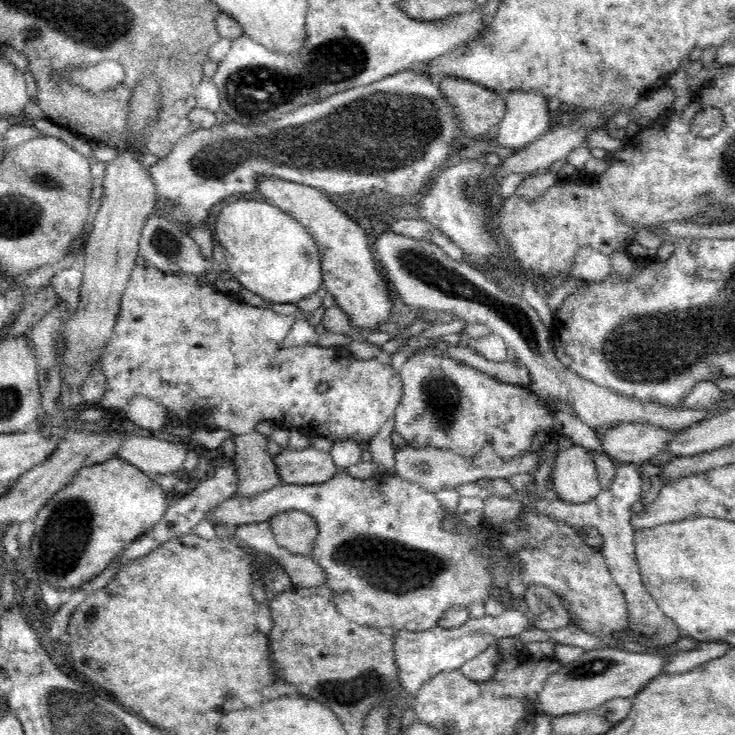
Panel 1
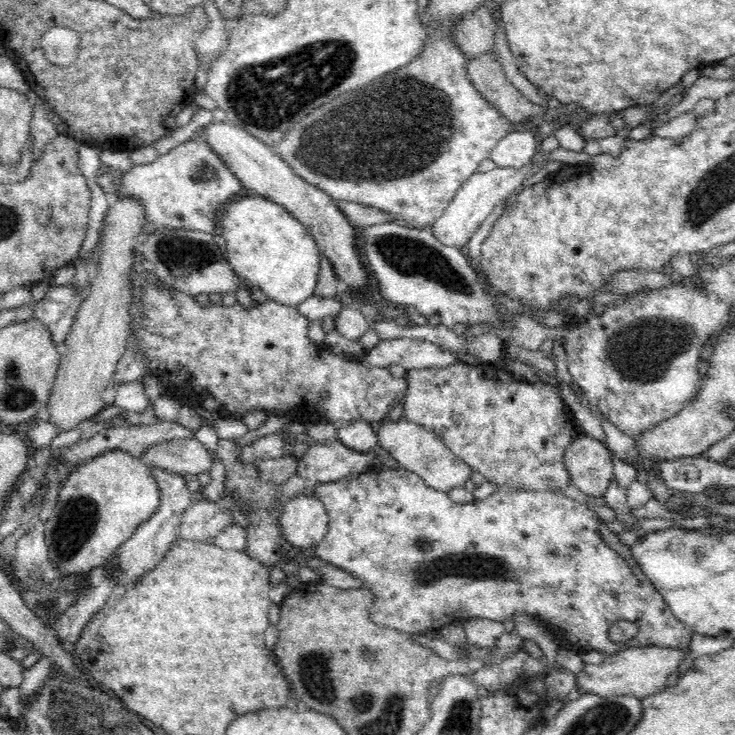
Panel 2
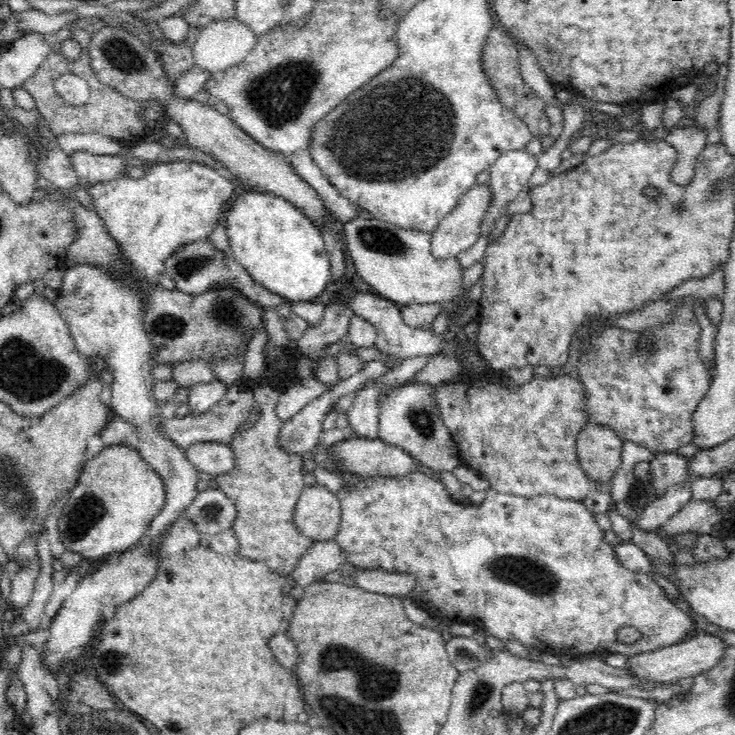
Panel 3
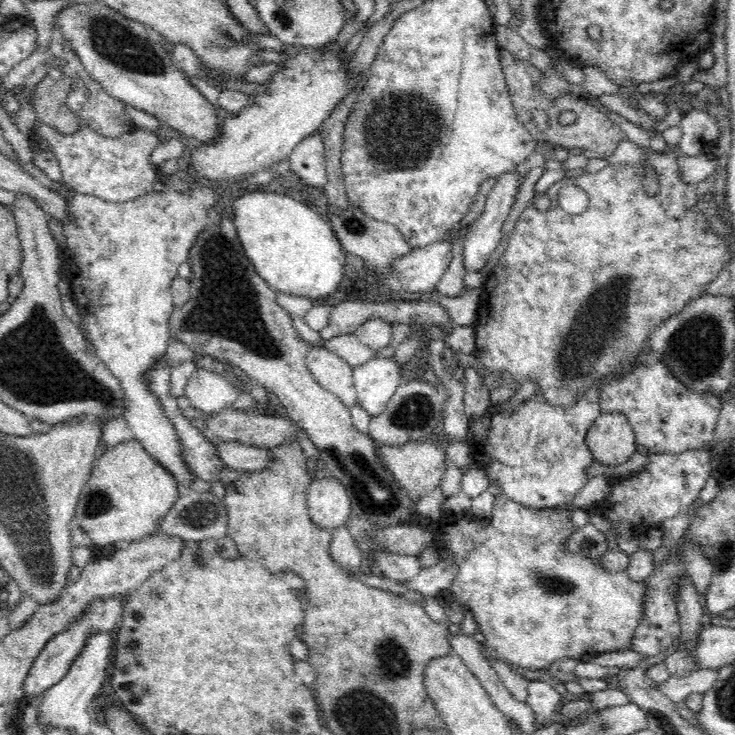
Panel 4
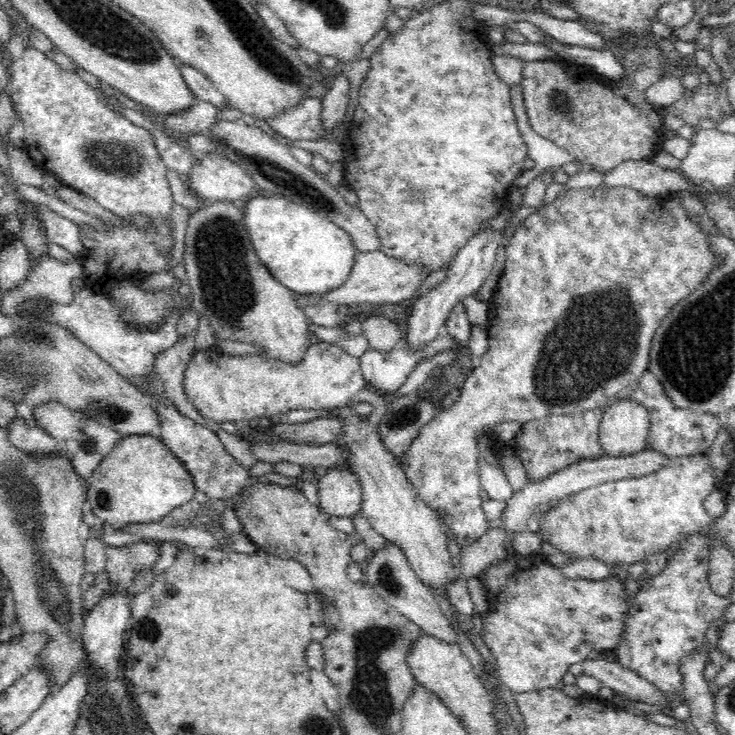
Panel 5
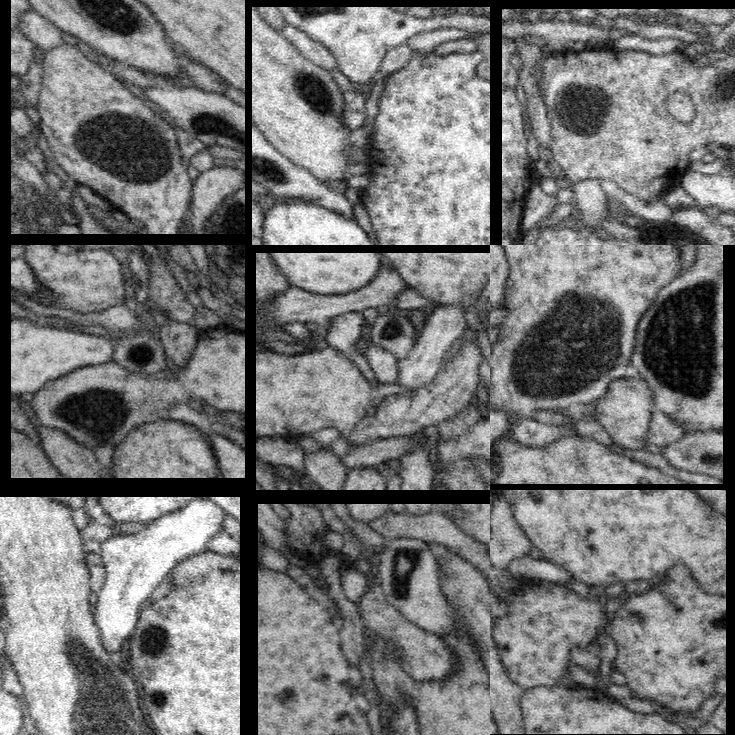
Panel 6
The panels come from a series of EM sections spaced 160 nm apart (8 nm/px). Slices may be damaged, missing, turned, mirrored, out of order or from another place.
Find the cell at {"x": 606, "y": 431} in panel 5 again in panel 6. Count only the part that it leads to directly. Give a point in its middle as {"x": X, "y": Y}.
{"x": 626, "y": 412}

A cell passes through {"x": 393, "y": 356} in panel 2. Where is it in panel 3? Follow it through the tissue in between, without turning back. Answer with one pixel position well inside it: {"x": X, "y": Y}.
{"x": 301, "y": 435}

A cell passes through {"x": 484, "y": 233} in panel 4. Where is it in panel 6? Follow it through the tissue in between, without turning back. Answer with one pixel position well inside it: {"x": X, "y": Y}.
{"x": 445, "y": 325}

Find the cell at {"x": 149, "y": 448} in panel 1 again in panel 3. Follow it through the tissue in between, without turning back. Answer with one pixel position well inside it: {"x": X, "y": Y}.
{"x": 216, "y": 459}

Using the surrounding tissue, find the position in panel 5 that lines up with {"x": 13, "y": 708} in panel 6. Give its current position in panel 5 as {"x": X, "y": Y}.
{"x": 18, "y": 701}

